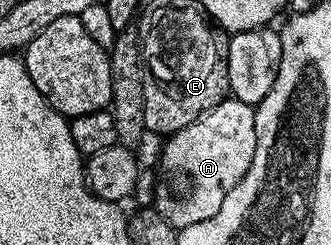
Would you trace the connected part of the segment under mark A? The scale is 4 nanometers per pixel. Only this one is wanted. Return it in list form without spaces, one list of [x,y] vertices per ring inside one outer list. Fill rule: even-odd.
[[[226,97],[218,107],[201,116],[200,120],[183,129],[179,129],[174,135],[164,140],[165,152],[161,155],[161,176],[157,179],[157,192],[153,199],[155,209],[178,229],[190,227],[201,221],[207,221],[219,213],[223,205],[223,197],[239,185],[239,181],[251,169],[255,149],[257,148],[257,130],[255,129],[255,107],[252,103],[244,103],[232,97]]]

